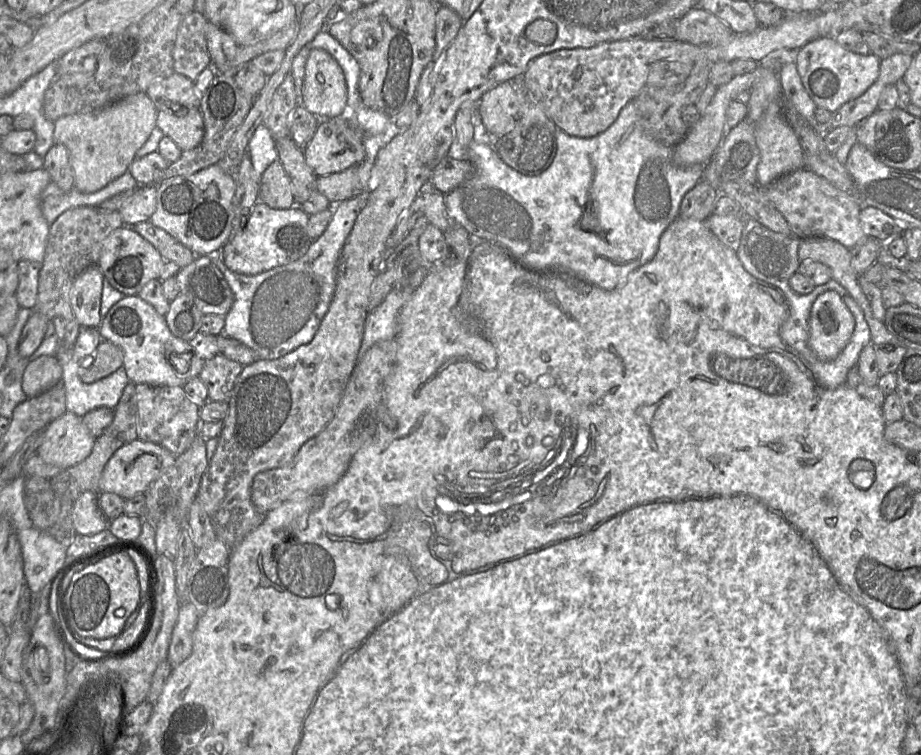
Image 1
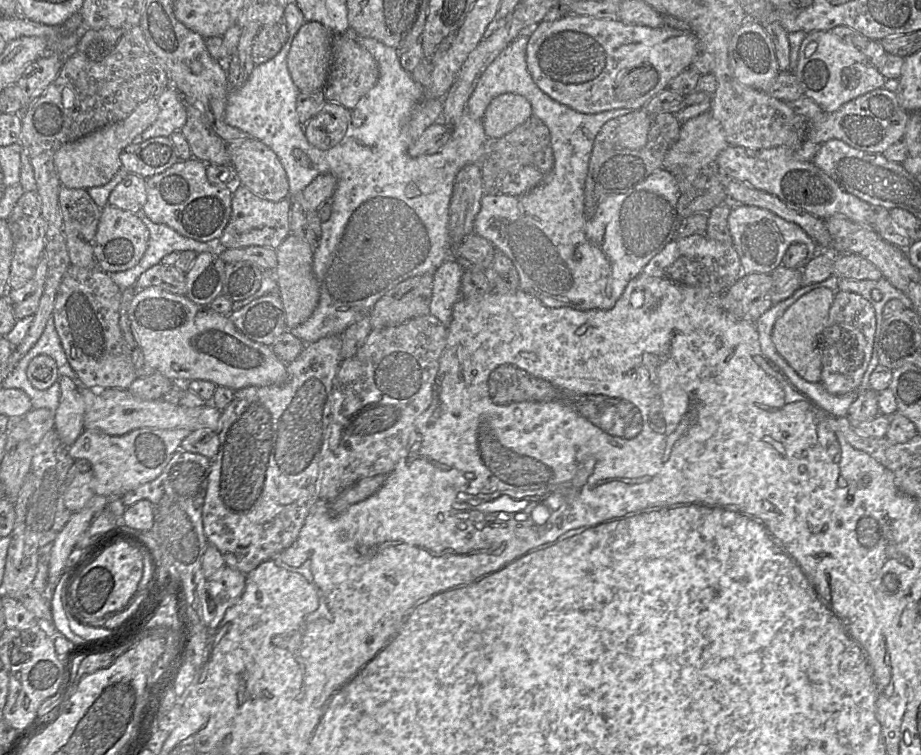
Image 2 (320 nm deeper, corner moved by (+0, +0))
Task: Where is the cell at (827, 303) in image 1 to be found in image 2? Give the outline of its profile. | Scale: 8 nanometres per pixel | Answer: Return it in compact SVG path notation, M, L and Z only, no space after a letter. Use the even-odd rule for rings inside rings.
M826 287L814 289L795 301L773 326L771 339L777 352L806 381L821 381L822 362L820 336L828 320L835 291Z

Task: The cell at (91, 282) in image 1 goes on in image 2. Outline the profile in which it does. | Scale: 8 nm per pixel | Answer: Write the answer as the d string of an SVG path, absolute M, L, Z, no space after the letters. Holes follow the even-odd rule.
M62 185L59 204L71 265L83 268L97 267L94 239L102 210L92 200L87 190Z

